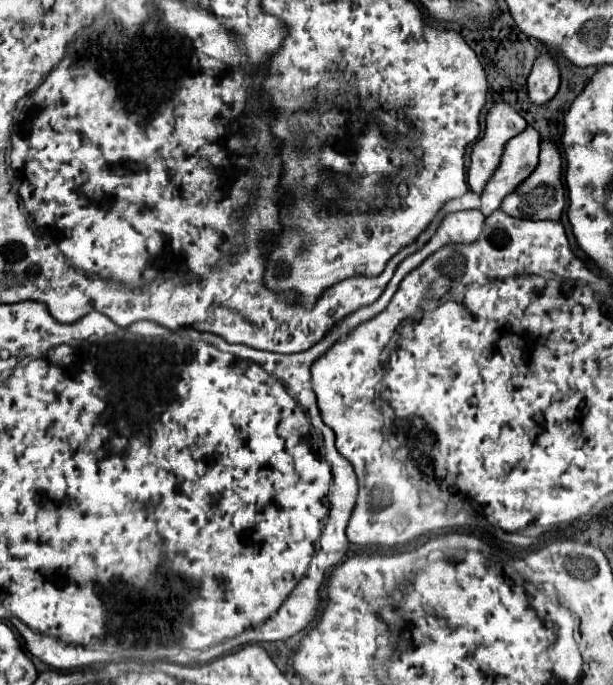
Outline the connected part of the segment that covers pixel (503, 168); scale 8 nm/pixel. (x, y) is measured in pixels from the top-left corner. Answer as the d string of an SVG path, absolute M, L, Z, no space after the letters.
M529 125L507 143L499 169L495 169L491 181L487 181L481 193L481 211L485 217L491 215L501 205L505 195L509 195L537 167L539 141L541 135Z

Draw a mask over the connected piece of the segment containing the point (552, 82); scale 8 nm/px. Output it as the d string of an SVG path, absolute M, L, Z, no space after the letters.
M539 55L533 63L527 79L529 99L537 105L545 105L559 89L559 67L551 55Z

